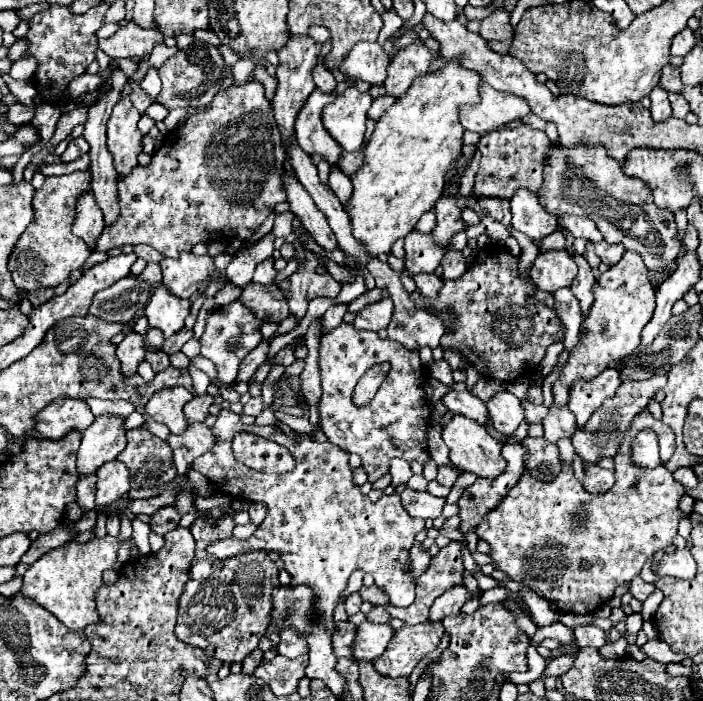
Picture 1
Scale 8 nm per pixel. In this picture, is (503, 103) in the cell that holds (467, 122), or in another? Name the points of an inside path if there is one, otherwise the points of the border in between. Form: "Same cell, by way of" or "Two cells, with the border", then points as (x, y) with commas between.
Same cell, by way of (484, 108)

